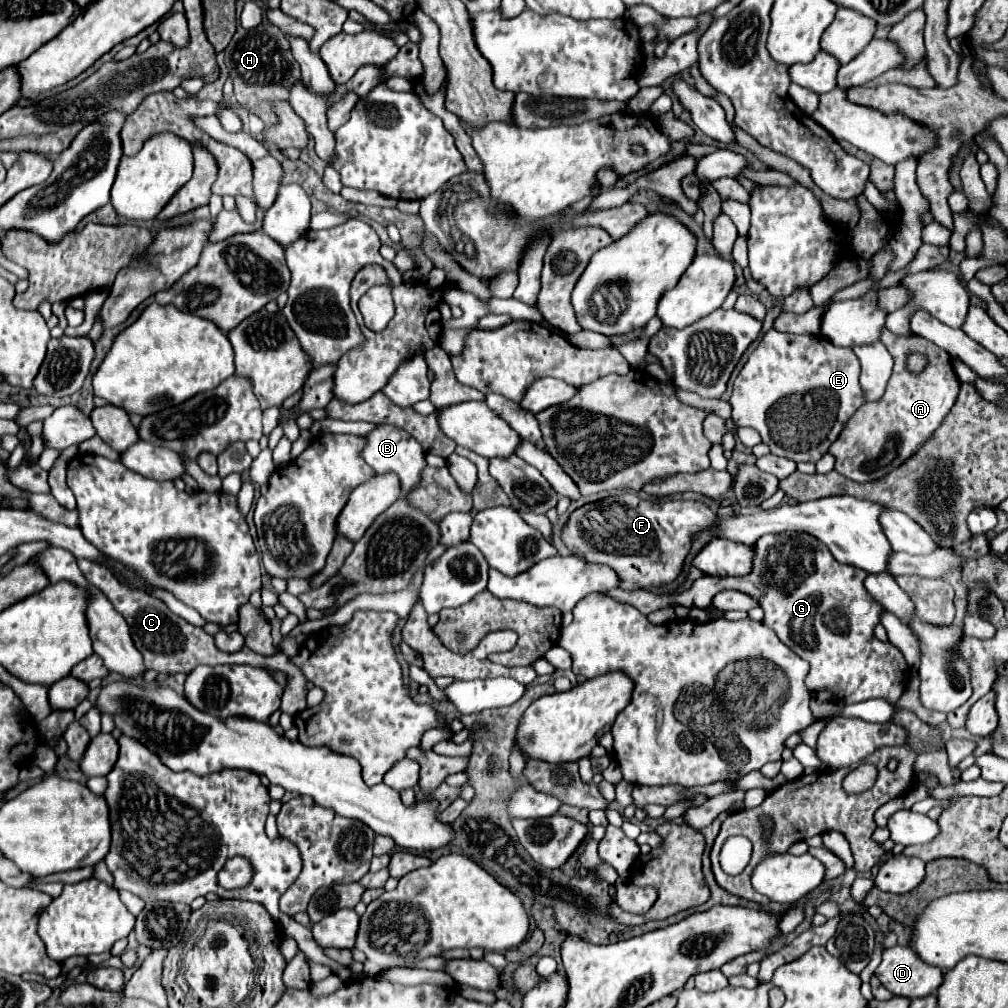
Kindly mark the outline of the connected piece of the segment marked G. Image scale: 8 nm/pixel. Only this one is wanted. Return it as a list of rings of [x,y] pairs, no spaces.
[[[765,534],[755,544],[755,564],[753,564],[753,572],[747,576],[739,576],[739,578],[703,576],[703,578],[695,580],[689,590],[679,592],[679,594],[665,594],[665,596],[651,594],[645,590],[627,592],[627,590],[619,590],[619,588],[613,588],[613,590],[601,592],[601,594],[609,596],[621,604],[629,604],[647,616],[655,610],[669,608],[669,606],[709,608],[719,590],[745,592],[745,594],[757,598],[761,608],[765,610],[763,624],[769,626],[779,636],[779,640],[783,644],[787,644],[799,658],[809,662],[811,670],[807,676],[807,688],[811,692],[815,692],[819,688],[831,688],[835,692],[835,696],[843,702],[885,698],[887,702],[895,704],[908,684],[910,670],[901,650],[897,650],[889,642],[875,640],[875,636],[873,636],[873,628],[881,622],[883,606],[865,590],[865,586],[863,586],[865,576],[867,576],[865,570],[857,570],[855,566],[849,566],[849,564],[839,564],[833,558],[833,554],[829,552],[829,548],[825,548],[823,542],[817,542],[817,538],[813,538],[809,534],[791,534],[791,536]]]

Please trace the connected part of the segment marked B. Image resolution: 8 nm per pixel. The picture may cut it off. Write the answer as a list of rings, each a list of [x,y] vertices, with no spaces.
[[[377,424],[375,430],[371,430],[369,434],[365,434],[365,446],[361,450],[361,458],[377,472],[383,474],[385,470],[393,470],[403,486],[403,496],[409,494],[415,488],[415,482],[419,482],[419,474],[421,470],[427,466],[425,464],[425,452],[421,450],[421,446],[415,442],[413,436],[409,436],[405,430],[395,428],[391,424]]]

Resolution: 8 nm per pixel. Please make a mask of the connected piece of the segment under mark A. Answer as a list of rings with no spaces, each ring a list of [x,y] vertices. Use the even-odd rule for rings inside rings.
[[[887,330],[881,342],[887,346],[889,354],[895,360],[887,390],[881,400],[867,402],[851,416],[847,426],[839,434],[839,440],[829,448],[829,452],[837,458],[835,470],[859,484],[885,478],[889,472],[905,464],[941,426],[941,422],[953,408],[961,386],[951,366],[951,356],[945,354],[945,350],[937,350],[937,346],[933,346],[931,342],[925,342],[919,336],[897,338]],[[911,352],[927,356],[927,366],[919,374],[913,374],[907,368],[907,356]]]

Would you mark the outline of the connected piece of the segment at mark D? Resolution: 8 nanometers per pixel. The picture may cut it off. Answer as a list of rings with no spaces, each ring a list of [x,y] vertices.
[[[909,946],[883,950],[883,960],[875,970],[875,976],[893,996],[909,1000],[933,994],[943,982],[943,972],[935,966],[925,966]]]

